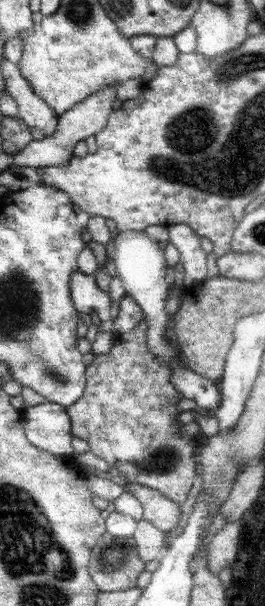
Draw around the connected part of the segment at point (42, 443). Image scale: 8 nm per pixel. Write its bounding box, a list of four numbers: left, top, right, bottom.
[24,401,73,456]

